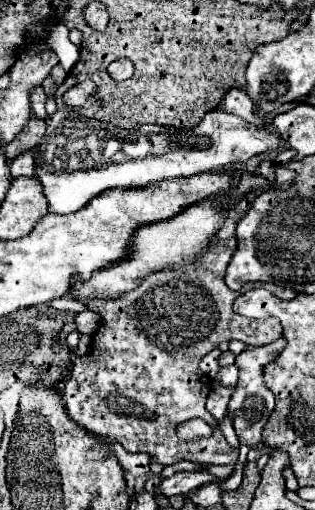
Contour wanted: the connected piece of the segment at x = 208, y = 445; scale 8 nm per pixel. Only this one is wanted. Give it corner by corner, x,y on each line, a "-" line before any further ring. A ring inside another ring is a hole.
226,218
224,226
218,230
218,234
214,236
214,240
208,244
208,250
206,250
202,256
198,256
194,262
190,262
190,264
186,264
186,266
174,266
174,268
170,266
170,268
160,270
158,274
150,274
150,276
146,276
146,278
138,284
138,288
134,288
134,292
126,292
126,296
118,296
118,298
94,298
94,302
90,300
90,304
86,304
88,310
100,314
102,322
100,322
98,332
94,332
94,336
92,336
92,350
90,350
90,354
88,354
88,356
76,356
76,358
74,358
74,366
72,366
72,372
70,372
72,378
64,384
64,390
62,390
66,410
68,410
68,414
70,414
70,418
72,418
74,422
78,422
78,424
84,426
84,428
90,428
90,432
96,432
98,436
108,436
110,440
116,440
118,444
122,444
122,446
124,446
128,452
132,452
132,454
134,454
134,452
148,452
148,454
152,456
152,462
160,462
160,464
164,466
182,460
210,465
224,465
237,462
239,449
234,449
227,443
219,427
217,427
218,420
204,408
206,396
208,396
208,392
212,389
212,379
201,372
199,368
200,360
202,360
210,350
218,348
218,344
224,342
224,340
240,340
240,342
244,342
244,344
248,344
248,346
266,346
266,344
278,340
278,338
282,336
283,330
277,318
244,318
244,316
240,316
240,314
236,314
236,312
232,310
232,302
234,302
240,294
234,292
234,290
230,290
230,288
224,284
224,272
226,272
226,266
230,264
232,254
236,252
236,246
238,246
238,242
236,242
236,220
-
192,418
202,418
204,422
208,422
213,428
213,434
208,438
192,440
192,442
180,440
180,438
176,436
176,426
178,426
178,422
188,422
188,420
192,420

